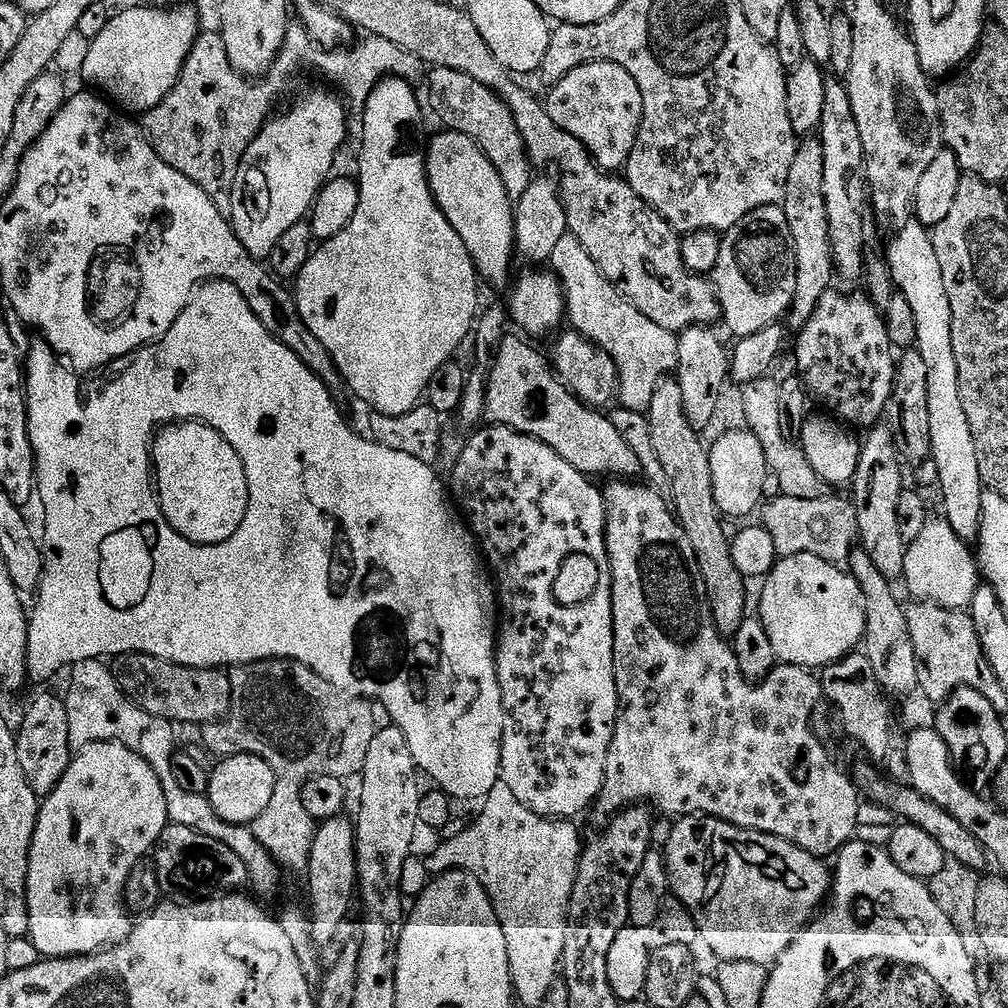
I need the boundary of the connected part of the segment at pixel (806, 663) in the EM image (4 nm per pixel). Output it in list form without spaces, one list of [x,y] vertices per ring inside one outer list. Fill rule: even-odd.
[[[814,554],[785,556],[777,559],[771,572],[764,577],[762,587],[758,618],[766,630],[766,638],[770,638],[770,646],[774,646],[774,654],[780,664],[823,670],[829,664],[837,664],[842,657],[853,655],[861,647],[866,630],[864,599],[855,578],[843,567],[822,558],[814,558]]]

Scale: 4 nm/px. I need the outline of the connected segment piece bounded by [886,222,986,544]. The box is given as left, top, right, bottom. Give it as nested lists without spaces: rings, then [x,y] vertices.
[[[904,222],[899,228],[900,233],[888,244],[886,261],[895,287],[905,296],[913,311],[914,324],[917,327],[914,348],[922,355],[922,362],[926,365],[930,462],[934,464],[942,494],[942,516],[961,541],[972,544],[980,536],[982,498],[986,492],[978,472],[973,435],[970,434],[966,412],[962,408],[957,359],[953,350],[950,298],[946,298],[942,266],[938,266],[938,254],[934,254],[929,229],[919,222]]]

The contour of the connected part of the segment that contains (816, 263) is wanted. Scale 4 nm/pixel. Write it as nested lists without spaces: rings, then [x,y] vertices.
[[[805,139],[797,147],[794,162],[790,166],[790,178],[786,182],[782,207],[788,223],[792,257],[796,260],[796,293],[786,317],[786,324],[789,329],[792,327],[793,330],[799,330],[812,317],[820,299],[830,291],[831,284],[828,283],[834,280],[834,261],[828,242],[828,219],[822,194],[822,148],[819,139]]]

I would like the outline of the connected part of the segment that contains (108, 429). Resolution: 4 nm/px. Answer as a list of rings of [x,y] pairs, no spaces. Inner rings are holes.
[[[217,278],[209,283],[200,285],[196,289],[194,295],[185,304],[183,310],[180,311],[180,317],[174,322],[172,328],[161,336],[159,340],[136,349],[135,352],[122,354],[116,360],[111,361],[108,367],[103,369],[95,377],[96,380],[92,384],[92,389],[89,390],[88,396],[92,400],[116,400],[116,404],[104,404],[101,408],[95,408],[92,404],[84,404],[84,396],[80,393],[80,384],[75,380],[77,377],[58,359],[55,352],[53,352],[47,344],[37,342],[28,352],[28,360],[26,356],[26,399],[28,402],[28,433],[30,434],[30,442],[32,449],[36,455],[36,487],[35,491],[38,493],[38,504],[44,507],[44,540],[42,536],[42,555],[44,557],[44,574],[40,578],[40,587],[35,593],[36,605],[30,608],[30,615],[28,616],[28,675],[27,679],[32,680],[48,680],[55,672],[60,672],[66,666],[73,664],[81,664],[83,660],[98,660],[101,658],[115,658],[117,656],[125,656],[127,652],[141,652],[147,656],[153,656],[159,660],[165,660],[171,664],[178,666],[186,666],[187,668],[214,668],[217,670],[228,670],[233,666],[242,664],[253,664],[259,660],[295,660],[297,664],[309,669],[335,688],[338,692],[343,692],[344,695],[353,698],[363,698],[369,702],[381,704],[382,707],[388,711],[388,716],[395,727],[402,730],[402,734],[406,734],[406,742],[410,746],[410,754],[414,758],[417,769],[421,773],[424,772],[433,780],[435,787],[443,793],[447,793],[449,797],[457,800],[476,800],[479,801],[485,797],[490,789],[501,779],[500,774],[500,739],[504,733],[504,703],[500,697],[500,683],[498,682],[498,674],[496,673],[496,636],[494,635],[494,620],[488,617],[488,608],[484,605],[484,580],[480,577],[480,564],[482,568],[482,556],[478,551],[478,545],[470,535],[467,527],[458,525],[452,521],[453,509],[450,507],[449,501],[446,499],[446,488],[436,481],[436,476],[433,465],[424,464],[418,458],[410,458],[410,454],[402,454],[398,450],[390,450],[386,446],[377,444],[371,439],[359,436],[356,432],[351,432],[348,429],[346,421],[340,417],[340,412],[336,409],[336,404],[332,401],[329,385],[324,381],[319,380],[317,376],[308,369],[300,358],[290,349],[284,345],[281,340],[276,340],[266,330],[266,326],[262,326],[262,322],[258,322],[258,318],[254,318],[254,314],[250,310],[250,306],[246,306],[246,298],[242,298],[239,287],[235,283],[227,284],[224,278]],[[177,422],[199,422],[208,425],[208,427],[215,430],[230,446],[234,448],[238,454],[238,458],[242,462],[242,466],[246,470],[246,482],[248,483],[248,506],[245,512],[241,525],[238,526],[236,533],[226,542],[221,544],[191,544],[186,538],[182,538],[177,532],[170,527],[166,521],[156,524],[156,512],[148,512],[148,499],[154,494],[154,484],[150,479],[150,441],[155,437],[157,431],[167,425]],[[156,624],[160,624],[160,628],[164,628],[164,632],[168,632],[168,644],[164,644],[164,648],[156,648]]]

